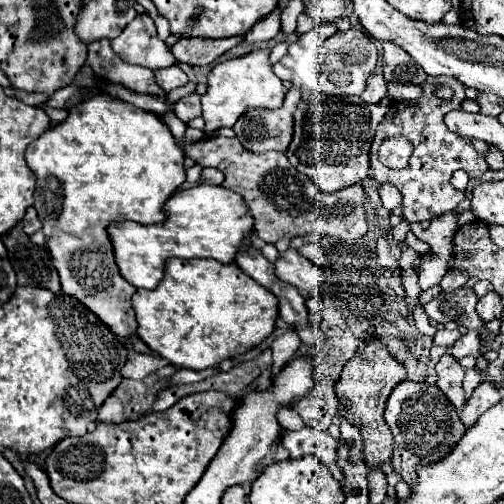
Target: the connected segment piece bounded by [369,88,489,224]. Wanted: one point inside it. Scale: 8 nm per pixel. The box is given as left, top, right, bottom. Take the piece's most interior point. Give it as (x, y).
(426, 186)

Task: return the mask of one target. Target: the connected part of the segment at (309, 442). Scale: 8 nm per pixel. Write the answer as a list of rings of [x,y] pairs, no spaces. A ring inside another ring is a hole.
[[[303,426],[301,430],[295,432],[285,432],[283,436],[283,446],[289,450],[289,456],[295,460],[305,454],[313,454],[319,458],[323,466],[329,468],[333,478],[339,482],[343,480],[343,472],[339,466],[335,466],[335,438],[323,430],[315,430],[309,426]]]

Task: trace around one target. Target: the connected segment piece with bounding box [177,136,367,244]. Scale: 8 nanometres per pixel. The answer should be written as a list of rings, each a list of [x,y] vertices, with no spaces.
[[[203,138],[199,142],[193,142],[189,146],[181,146],[177,142],[177,146],[185,152],[187,158],[191,158],[193,162],[201,164],[203,168],[207,166],[215,166],[225,174],[225,188],[231,188],[233,192],[239,192],[245,202],[249,204],[253,218],[255,218],[255,232],[263,242],[275,244],[277,240],[289,236],[305,236],[305,234],[323,234],[329,238],[335,236],[347,236],[347,234],[363,234],[363,230],[367,230],[367,214],[365,214],[365,192],[361,188],[361,184],[355,186],[347,186],[343,190],[325,194],[323,190],[319,190],[319,186],[315,186],[315,182],[311,182],[311,178],[307,178],[305,174],[299,174],[299,170],[295,170],[287,156],[283,152],[263,152],[263,154],[255,154],[247,148],[243,148],[243,144],[239,142],[239,138]]]

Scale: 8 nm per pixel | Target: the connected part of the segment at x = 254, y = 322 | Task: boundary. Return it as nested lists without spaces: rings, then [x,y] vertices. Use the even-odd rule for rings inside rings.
[[[171,258],[163,282],[155,290],[137,290],[133,306],[139,322],[139,338],[177,368],[217,368],[223,360],[245,354],[273,334],[279,316],[277,298],[251,276],[243,274],[239,266],[219,266],[216,260],[204,258]]]

